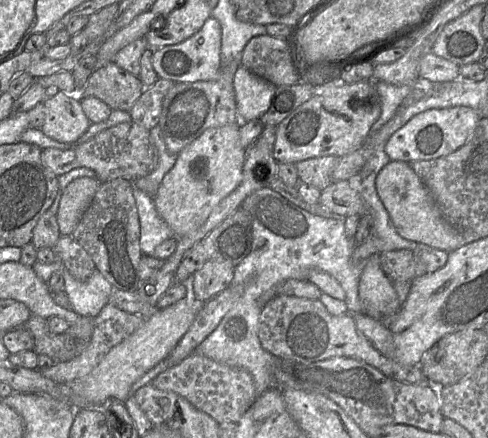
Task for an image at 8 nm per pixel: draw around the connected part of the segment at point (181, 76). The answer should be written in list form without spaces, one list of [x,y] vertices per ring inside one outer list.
[[[210,16],[190,38],[156,49],[152,55],[153,68],[159,78],[175,83],[217,80],[221,71],[221,37],[219,21]]]

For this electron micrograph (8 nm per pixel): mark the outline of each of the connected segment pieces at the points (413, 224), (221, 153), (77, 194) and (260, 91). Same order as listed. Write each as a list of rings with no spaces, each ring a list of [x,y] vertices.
[[[390,161],[375,180],[377,194],[397,233],[404,239],[452,252],[466,245],[463,236],[443,217],[431,193],[404,161]]]
[[[238,123],[206,129],[178,153],[174,166],[165,174],[153,200],[174,238],[201,227],[214,207],[241,183],[245,148],[240,143],[239,131]]]
[[[80,177],[63,190],[56,214],[61,236],[71,236],[90,206],[99,185],[97,178]]]
[[[243,66],[235,72],[233,87],[241,122],[258,119],[270,107],[276,86],[254,75]]]

